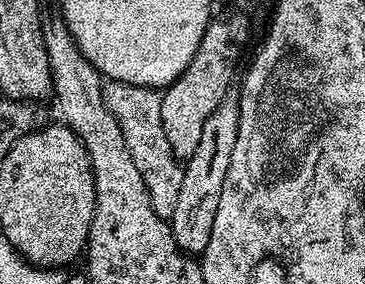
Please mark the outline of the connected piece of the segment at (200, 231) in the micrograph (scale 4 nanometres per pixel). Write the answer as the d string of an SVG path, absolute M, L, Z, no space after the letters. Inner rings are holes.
M231 90L212 110L204 130L200 133L200 143L196 151L184 161L182 173L184 182L180 182L180 194L176 201L176 210L168 217L176 246L184 254L200 254L212 238L212 221L216 219L216 206L220 206L220 190L224 190L224 178L228 178L228 166L232 162L232 149L236 146L236 130L240 130L239 93Z

